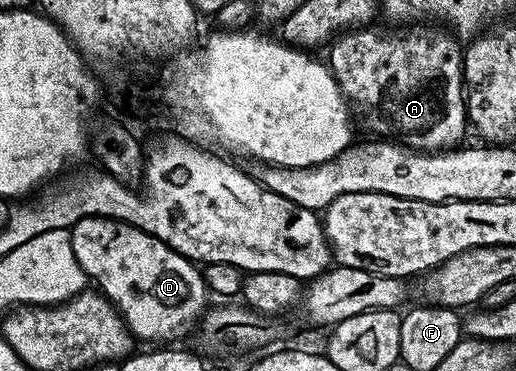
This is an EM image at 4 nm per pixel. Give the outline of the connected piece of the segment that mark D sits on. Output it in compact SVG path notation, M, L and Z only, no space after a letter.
M86 216L69 231L81 270L123 315L132 336L140 341L179 342L194 328L196 331L209 308L207 283L196 261L177 254L161 238L107 216Z

